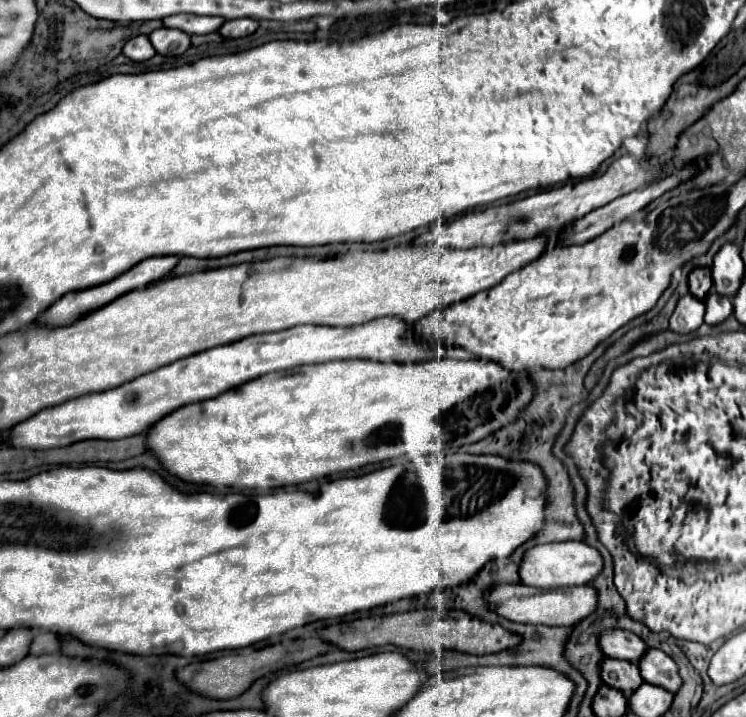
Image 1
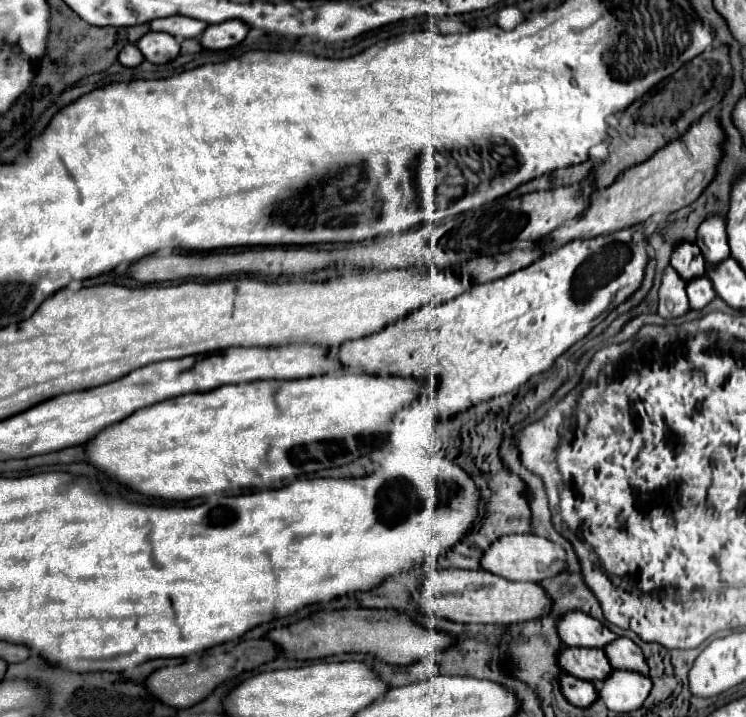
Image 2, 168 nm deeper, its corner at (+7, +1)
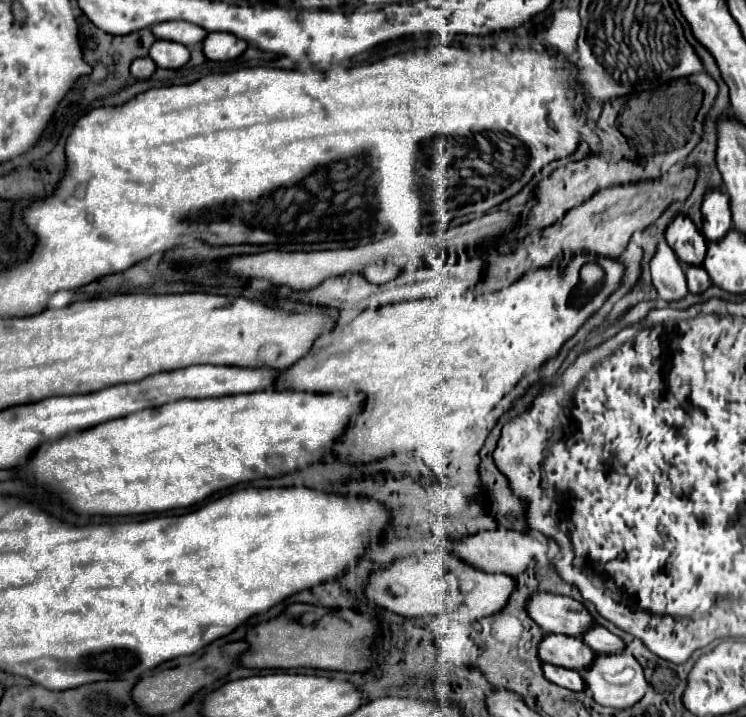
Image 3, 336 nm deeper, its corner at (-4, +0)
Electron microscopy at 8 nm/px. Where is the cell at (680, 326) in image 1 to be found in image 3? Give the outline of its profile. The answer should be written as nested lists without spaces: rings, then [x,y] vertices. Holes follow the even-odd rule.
[[[660,240],[656,256],[650,262],[650,272],[652,272],[652,282],[658,290],[658,296],[664,302],[678,302],[684,296],[690,294],[688,284],[686,284],[686,272],[676,258],[674,250]]]

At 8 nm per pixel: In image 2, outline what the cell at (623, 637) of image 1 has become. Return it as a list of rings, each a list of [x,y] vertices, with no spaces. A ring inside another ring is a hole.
[[[567,611],[557,623],[557,633],[561,635],[561,641],[567,647],[575,645],[575,647],[601,649],[613,639],[617,639],[615,633],[611,633],[605,625],[585,615],[583,611]]]

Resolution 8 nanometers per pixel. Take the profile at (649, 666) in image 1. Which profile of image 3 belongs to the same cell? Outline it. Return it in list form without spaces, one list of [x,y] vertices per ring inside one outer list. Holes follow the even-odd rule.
[[[602,626],[592,628],[592,632],[588,632],[588,636],[584,636],[582,640],[586,640],[588,646],[598,654],[618,654],[626,650],[626,642]]]

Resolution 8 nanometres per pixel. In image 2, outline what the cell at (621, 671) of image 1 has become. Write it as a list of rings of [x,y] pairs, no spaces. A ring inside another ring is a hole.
[[[563,647],[557,655],[557,665],[565,673],[591,683],[599,683],[611,673],[605,653],[589,647]]]

